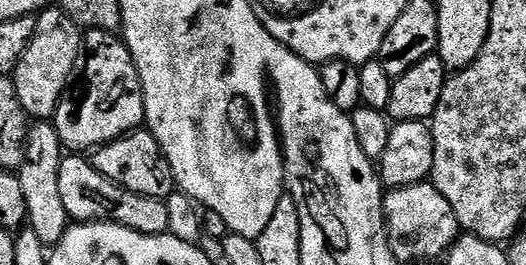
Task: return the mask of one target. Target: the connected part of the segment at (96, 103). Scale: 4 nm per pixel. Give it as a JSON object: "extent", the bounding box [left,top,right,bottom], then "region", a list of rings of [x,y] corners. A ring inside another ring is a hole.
{"extent":[54,29,144,153],"region":[[[102,29],[85,30],[78,74],[61,97],[54,116],[61,148],[72,153],[91,153],[137,130],[144,122],[144,90],[123,38]]]}

